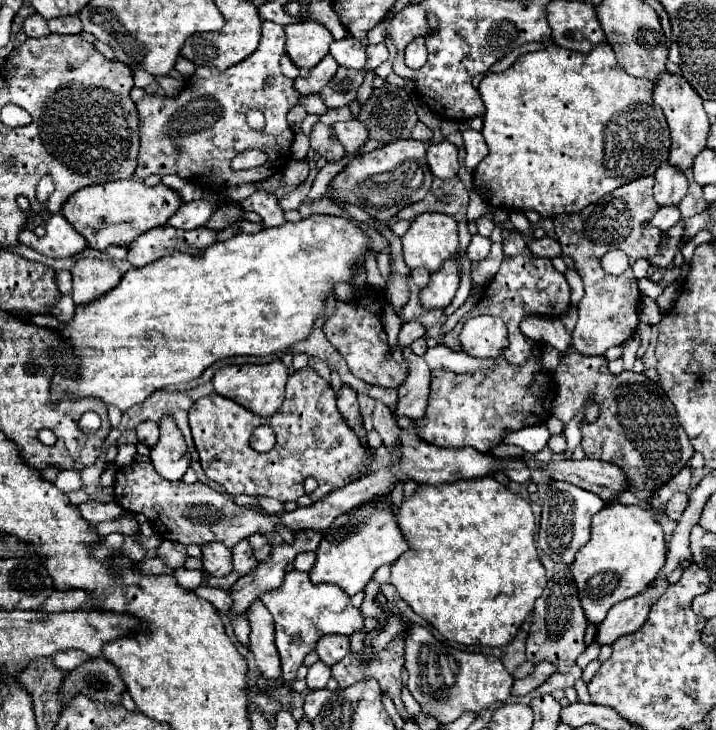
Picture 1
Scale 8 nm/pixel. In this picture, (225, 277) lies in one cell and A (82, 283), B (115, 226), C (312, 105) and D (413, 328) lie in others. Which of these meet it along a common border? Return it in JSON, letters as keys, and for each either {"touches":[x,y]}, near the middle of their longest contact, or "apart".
{"A":{"touches":[102,295]},"B":"apart","C":"apart","D":"apart"}

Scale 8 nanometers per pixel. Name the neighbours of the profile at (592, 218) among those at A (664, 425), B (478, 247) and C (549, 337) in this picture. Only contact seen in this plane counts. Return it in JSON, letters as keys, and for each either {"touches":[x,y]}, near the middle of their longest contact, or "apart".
{"A":{"touches":[585,355]},"B":"apart","C":{"touches":[571,338]}}

